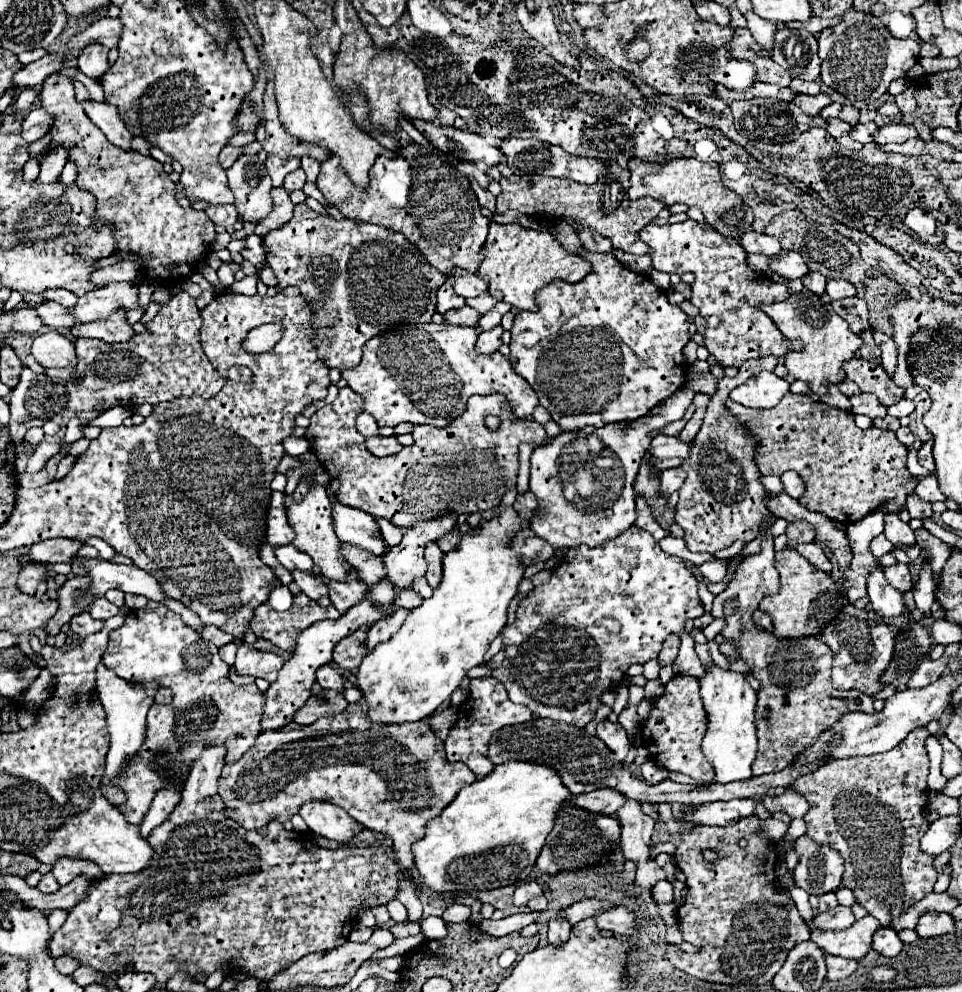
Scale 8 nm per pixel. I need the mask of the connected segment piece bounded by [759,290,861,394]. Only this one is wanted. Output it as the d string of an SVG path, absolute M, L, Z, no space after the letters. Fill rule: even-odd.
M809 290L791 292L787 300L773 304L759 304L759 308L777 324L777 328L783 332L785 338L803 340L801 352L789 352L785 356L785 366L791 376L807 382L811 392L815 394L825 394L829 382L841 382L845 378L841 366L861 348L861 338L855 336L849 330L849 324L833 312L825 296L817 296Z

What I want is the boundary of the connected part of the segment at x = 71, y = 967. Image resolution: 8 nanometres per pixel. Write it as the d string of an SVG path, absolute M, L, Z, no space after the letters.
M69 955L58 957L54 960L55 967L63 975L71 975L80 967L77 960Z

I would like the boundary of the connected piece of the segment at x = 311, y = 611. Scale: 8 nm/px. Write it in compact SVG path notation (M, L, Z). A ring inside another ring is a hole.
M300 592L293 596L292 606L285 612L275 612L269 604L261 604L255 610L255 620L251 620L251 628L257 634L257 638L267 638L277 648L293 652L293 646L289 642L291 640L295 642L299 632L303 632L305 628L319 620L337 620L340 616L333 606L321 607ZM265 614L267 614L267 632L265 632Z

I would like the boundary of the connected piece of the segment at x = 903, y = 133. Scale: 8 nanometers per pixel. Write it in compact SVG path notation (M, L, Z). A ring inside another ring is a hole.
M889 124L889 126L881 126L879 132L875 134L875 140L879 144L889 144L889 142L905 142L909 138L915 138L917 130L913 124Z

